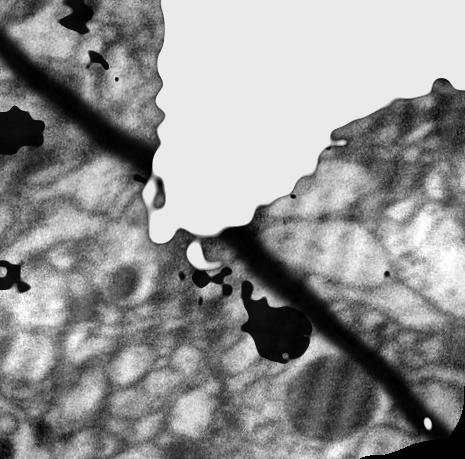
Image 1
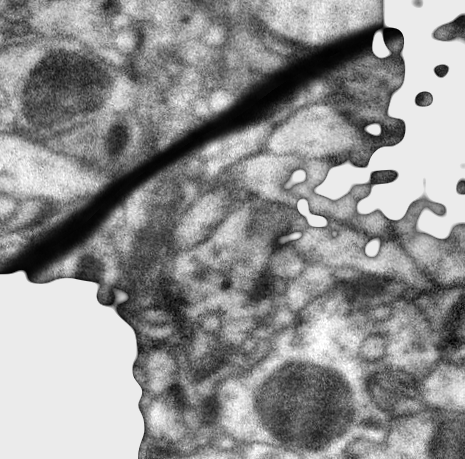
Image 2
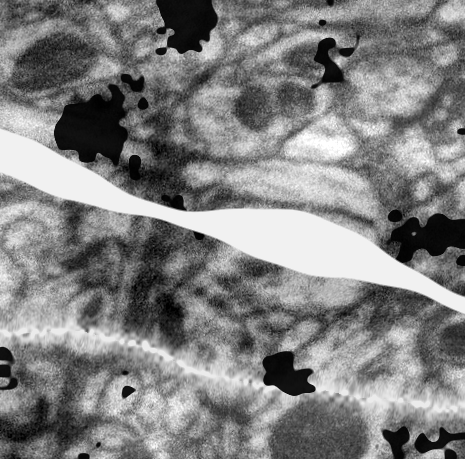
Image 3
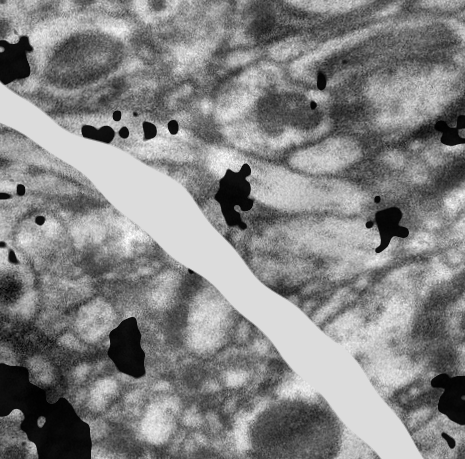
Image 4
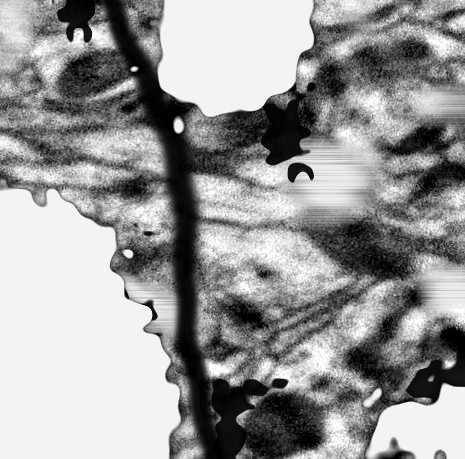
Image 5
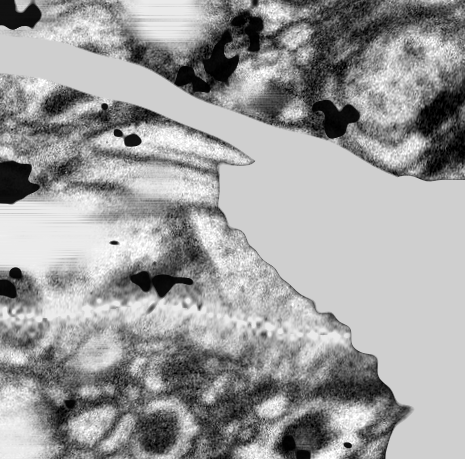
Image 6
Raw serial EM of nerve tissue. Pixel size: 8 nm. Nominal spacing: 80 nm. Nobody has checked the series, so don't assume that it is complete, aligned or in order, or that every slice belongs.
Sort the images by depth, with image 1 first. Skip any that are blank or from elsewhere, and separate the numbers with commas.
1, 2, 3, 4, 5, 6

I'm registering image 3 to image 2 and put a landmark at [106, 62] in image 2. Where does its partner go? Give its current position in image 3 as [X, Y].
[90, 36]

